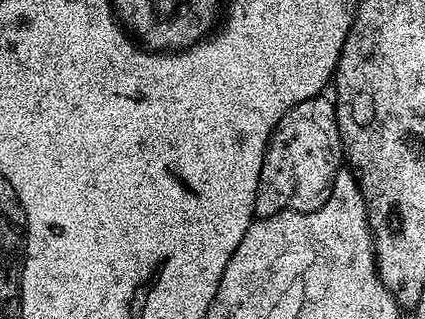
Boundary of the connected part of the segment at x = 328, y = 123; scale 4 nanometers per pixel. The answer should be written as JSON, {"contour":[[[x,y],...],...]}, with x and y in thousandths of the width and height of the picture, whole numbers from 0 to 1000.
{"contour":[[[753,292],[694,323],[647,395],[619,495],[614,596],[600,611],[602,677],[649,674],[671,643],[685,655],[739,655],[779,608],[788,545],[812,511],[812,464],[788,364],[791,326],[765,301]]]}

